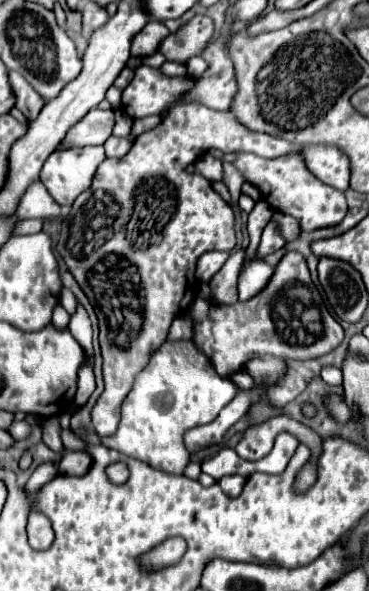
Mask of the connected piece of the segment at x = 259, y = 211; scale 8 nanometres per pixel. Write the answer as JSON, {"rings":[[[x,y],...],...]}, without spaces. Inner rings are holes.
{"rings":[[[257,201],[255,203],[247,220],[247,232],[250,238],[250,245],[246,247],[246,253],[254,253],[254,249],[258,249],[261,234],[273,214],[274,210],[266,201]]]}

